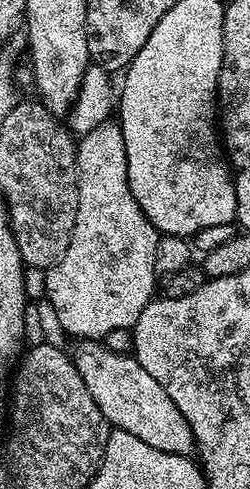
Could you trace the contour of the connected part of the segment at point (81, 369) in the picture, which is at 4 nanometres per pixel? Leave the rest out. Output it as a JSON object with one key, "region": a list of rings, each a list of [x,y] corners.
{"region":[[[80,339],[76,348],[71,348],[72,363],[78,369],[78,377],[86,381],[86,390],[94,397],[94,405],[102,417],[115,430],[131,433],[138,441],[162,449],[162,453],[191,456],[196,451],[196,442],[186,417],[178,405],[170,401],[170,393],[138,365],[136,356],[123,351],[111,351],[103,342],[95,339]]]}

